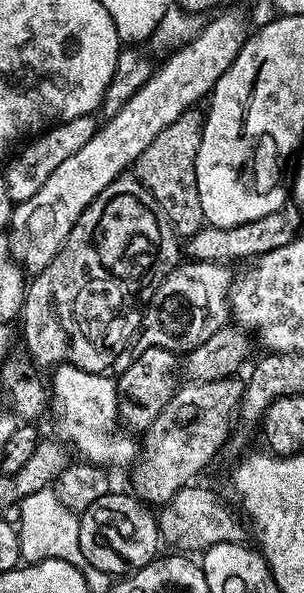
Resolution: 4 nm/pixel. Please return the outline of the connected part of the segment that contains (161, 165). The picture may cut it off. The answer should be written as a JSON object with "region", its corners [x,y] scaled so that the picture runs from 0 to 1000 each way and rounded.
{"region":[[[655,180],[615,182],[589,199],[559,206],[546,219],[467,253],[447,268],[441,295],[451,304],[493,320],[493,327],[520,341],[539,366],[566,376],[582,400],[615,401],[674,383],[678,373],[664,361],[664,341],[651,341],[651,307],[645,305],[645,268],[651,246],[664,239],[674,191]]]}

